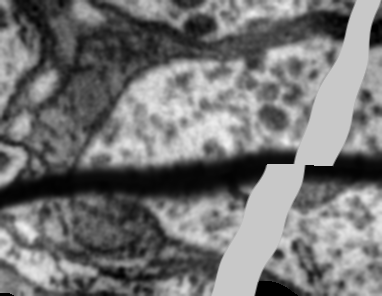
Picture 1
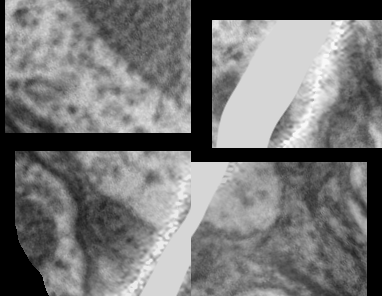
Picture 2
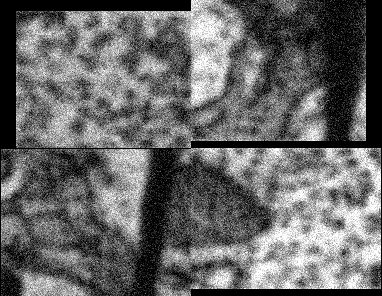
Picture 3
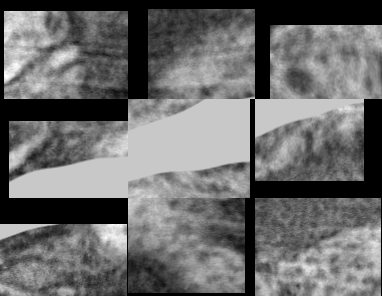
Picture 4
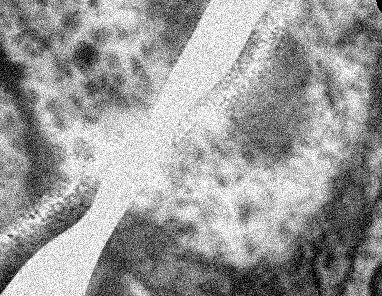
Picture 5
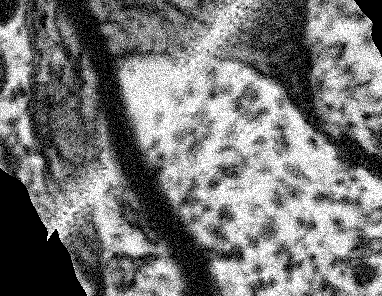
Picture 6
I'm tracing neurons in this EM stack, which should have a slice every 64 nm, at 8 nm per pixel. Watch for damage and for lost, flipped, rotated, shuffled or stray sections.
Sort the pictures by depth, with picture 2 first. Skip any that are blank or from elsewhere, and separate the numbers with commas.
2, 4, 1, 5, 6, 3

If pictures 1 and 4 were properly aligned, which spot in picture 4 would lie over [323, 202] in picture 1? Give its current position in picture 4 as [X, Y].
[306, 250]

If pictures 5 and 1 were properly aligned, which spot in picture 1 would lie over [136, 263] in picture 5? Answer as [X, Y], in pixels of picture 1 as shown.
[67, 85]

